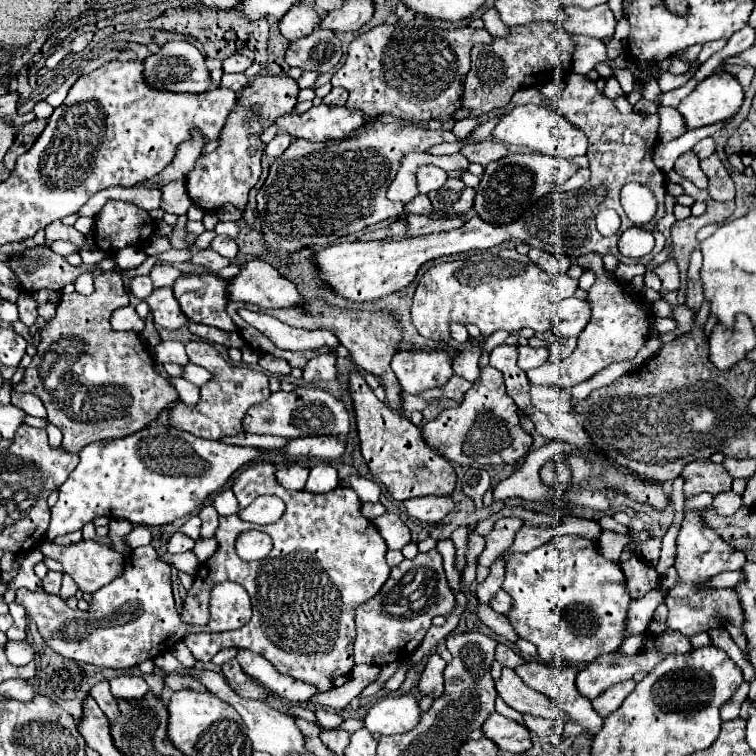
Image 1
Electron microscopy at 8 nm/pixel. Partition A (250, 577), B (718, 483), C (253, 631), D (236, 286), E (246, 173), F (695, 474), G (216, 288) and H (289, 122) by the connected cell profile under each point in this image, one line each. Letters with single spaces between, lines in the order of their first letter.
A C
B F
D
E
G
H

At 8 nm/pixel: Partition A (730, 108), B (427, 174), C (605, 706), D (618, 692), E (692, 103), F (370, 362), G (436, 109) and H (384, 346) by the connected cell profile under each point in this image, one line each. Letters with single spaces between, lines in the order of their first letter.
A E
B
C D
F H
G

